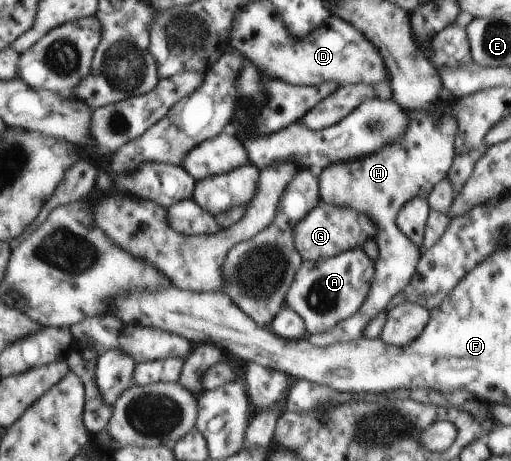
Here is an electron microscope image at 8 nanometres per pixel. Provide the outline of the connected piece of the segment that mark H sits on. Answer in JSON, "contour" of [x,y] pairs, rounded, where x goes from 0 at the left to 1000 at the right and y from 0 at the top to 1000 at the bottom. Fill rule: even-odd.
{"contour":[[[863,189],[861,208],[863,232],[853,232],[847,241],[814,236],[798,243],[798,271],[777,306],[751,315],[730,332],[638,358],[618,375],[620,395],[626,399],[620,412],[622,430],[632,440],[708,458],[718,477],[724,475],[734,486],[738,508],[728,518],[740,538],[740,560],[732,566],[734,594],[722,638],[706,668],[654,714],[628,725],[599,727],[607,748],[636,753],[650,744],[695,740],[712,731],[710,720],[720,696],[751,675],[755,659],[789,629],[802,601],[812,594],[824,540],[779,499],[773,473],[795,436],[810,427],[834,430],[847,403],[873,386],[885,356],[894,265],[883,234],[890,215],[869,189]]]}

